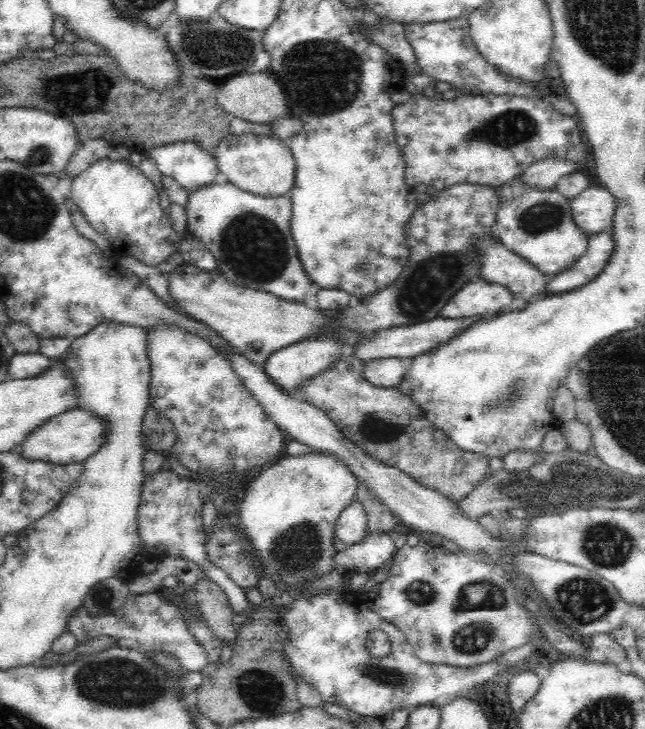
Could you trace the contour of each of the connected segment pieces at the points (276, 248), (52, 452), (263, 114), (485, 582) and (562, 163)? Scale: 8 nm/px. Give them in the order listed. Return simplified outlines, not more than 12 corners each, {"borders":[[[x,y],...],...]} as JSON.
{"borders":[[[210,182],[187,226],[234,284],[302,303],[291,197]],[[62,412],[17,447],[28,459],[85,462],[106,442],[106,421]],[[241,72],[218,88],[232,117],[272,124],[289,116],[271,72]],[[396,550],[370,609],[422,662],[470,668],[533,619],[484,555]],[[544,158],[528,166],[518,179],[547,191],[576,170],[564,158]]]}

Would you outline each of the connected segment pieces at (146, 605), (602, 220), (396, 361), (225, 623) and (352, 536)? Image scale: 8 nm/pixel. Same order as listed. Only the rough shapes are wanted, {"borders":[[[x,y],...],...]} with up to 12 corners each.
{"borders":[[[160,591],[112,613],[83,606],[68,618],[78,642],[107,635],[113,646],[166,651],[187,672],[206,651]],[[590,186],[570,199],[576,225],[598,234],[613,225],[614,195]],[[401,358],[368,360],[364,378],[378,388],[396,388],[406,376]],[[207,576],[194,586],[201,616],[224,645],[235,648],[234,611]],[[356,500],[342,510],[334,528],[347,547],[369,532],[366,512]]]}

